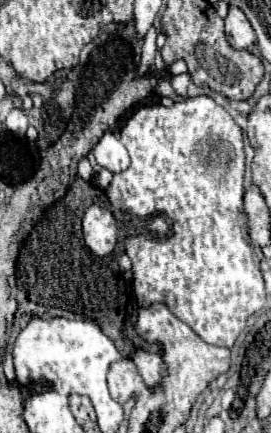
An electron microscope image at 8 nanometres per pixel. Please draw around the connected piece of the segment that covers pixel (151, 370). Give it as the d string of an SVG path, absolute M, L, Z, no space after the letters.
M138 349L138 351L134 351L132 359L134 359L148 389L156 389L160 385L160 381L168 375L168 367L166 367L162 355Z

